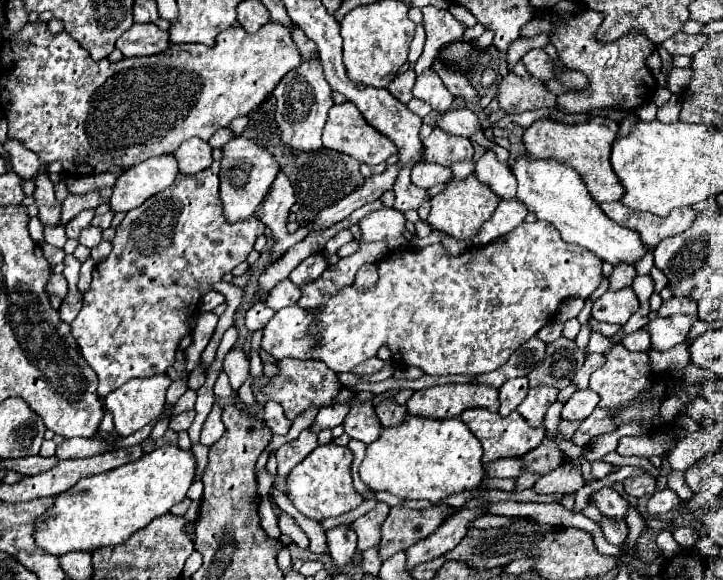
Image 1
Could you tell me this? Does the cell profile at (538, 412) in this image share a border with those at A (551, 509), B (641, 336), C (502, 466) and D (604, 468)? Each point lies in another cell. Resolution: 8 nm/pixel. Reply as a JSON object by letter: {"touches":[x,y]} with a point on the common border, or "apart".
{"A":"apart","B":"apart","C":"apart","D":"apart"}

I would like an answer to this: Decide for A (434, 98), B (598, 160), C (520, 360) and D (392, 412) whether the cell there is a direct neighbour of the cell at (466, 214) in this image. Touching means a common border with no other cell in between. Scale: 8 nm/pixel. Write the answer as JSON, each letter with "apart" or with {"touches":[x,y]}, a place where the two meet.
{"A":"apart","B":"apart","C":"apart","D":"apart"}

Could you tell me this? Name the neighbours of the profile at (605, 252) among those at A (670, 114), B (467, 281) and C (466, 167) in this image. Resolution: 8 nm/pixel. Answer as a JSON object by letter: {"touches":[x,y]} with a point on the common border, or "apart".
{"A":"apart","B":{"touches":[570,242]},"C":"apart"}

